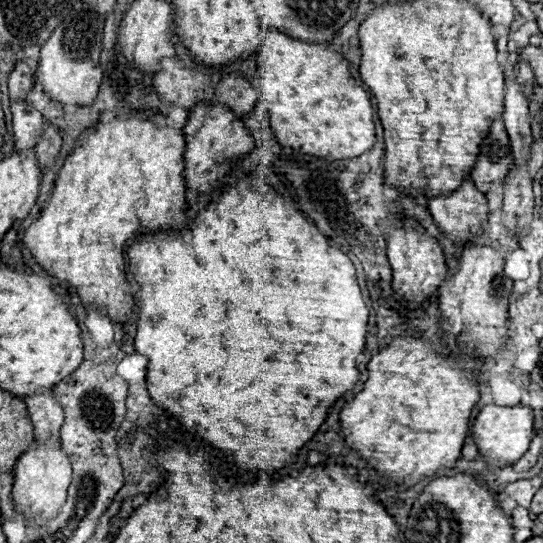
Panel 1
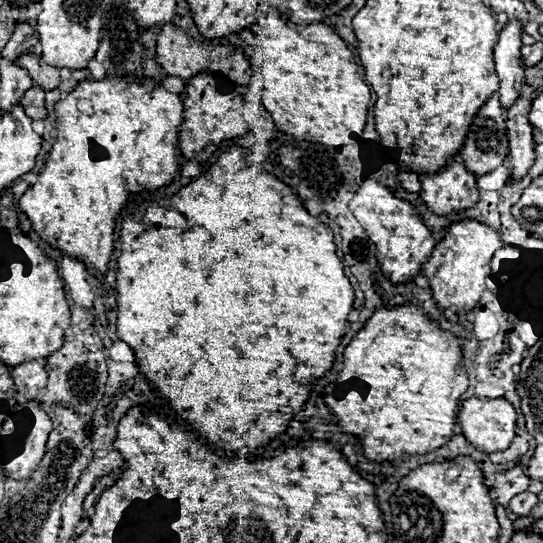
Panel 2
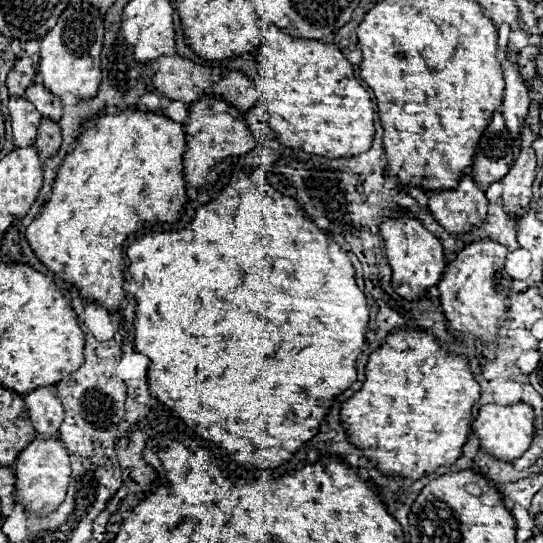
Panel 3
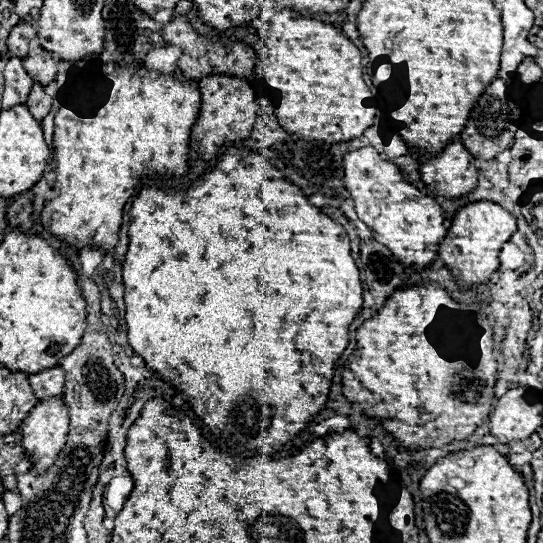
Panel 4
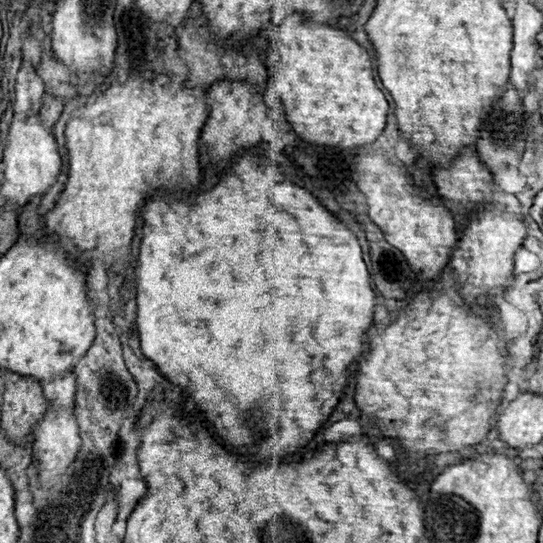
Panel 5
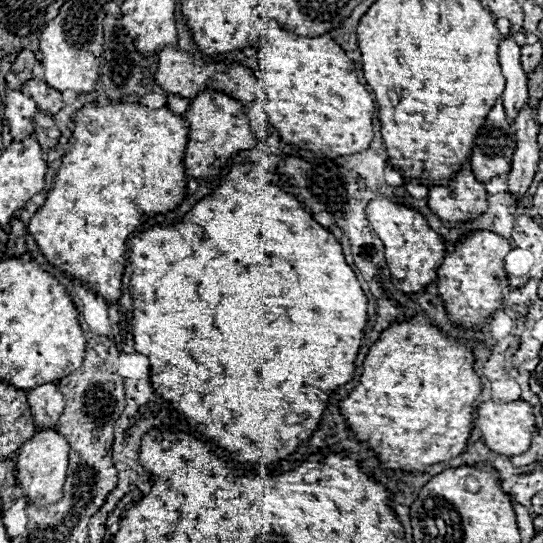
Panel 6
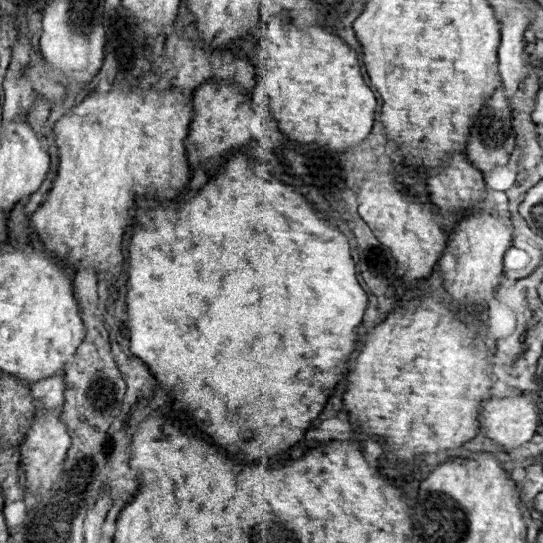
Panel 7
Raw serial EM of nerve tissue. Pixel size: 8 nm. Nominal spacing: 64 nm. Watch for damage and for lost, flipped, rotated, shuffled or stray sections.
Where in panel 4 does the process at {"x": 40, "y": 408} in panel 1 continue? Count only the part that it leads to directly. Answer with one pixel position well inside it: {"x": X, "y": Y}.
{"x": 47, "y": 385}

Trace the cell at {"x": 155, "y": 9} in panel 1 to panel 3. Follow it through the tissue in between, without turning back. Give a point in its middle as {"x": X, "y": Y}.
{"x": 148, "y": 28}

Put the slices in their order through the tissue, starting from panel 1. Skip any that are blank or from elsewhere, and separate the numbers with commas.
1, 3, 6, 2, 7, 5, 4

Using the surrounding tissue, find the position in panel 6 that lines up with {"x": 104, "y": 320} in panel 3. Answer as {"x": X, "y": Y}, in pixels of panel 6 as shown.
{"x": 104, "y": 320}

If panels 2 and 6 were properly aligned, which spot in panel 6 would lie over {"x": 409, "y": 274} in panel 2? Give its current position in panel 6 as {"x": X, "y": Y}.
{"x": 421, "y": 278}

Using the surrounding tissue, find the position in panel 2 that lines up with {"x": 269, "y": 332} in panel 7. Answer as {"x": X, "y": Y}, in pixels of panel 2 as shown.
{"x": 254, "y": 322}

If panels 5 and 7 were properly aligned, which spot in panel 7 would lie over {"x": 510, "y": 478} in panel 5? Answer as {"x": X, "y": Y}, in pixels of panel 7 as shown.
{"x": 499, "y": 475}

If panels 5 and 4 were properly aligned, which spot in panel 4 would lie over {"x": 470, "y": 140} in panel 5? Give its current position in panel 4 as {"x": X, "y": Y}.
{"x": 459, "y": 137}

